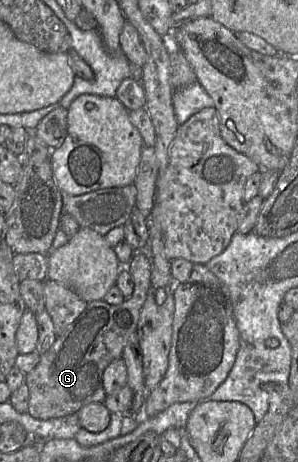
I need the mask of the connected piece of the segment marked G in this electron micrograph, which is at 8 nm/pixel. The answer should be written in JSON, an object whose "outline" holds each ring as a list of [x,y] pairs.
{"outline":[[[135,252],[125,267],[134,280],[133,294],[122,303],[111,305],[104,300],[89,302],[85,310],[40,356],[36,367],[26,374],[29,388],[28,413],[41,420],[77,413],[90,403],[104,403],[106,392],[103,373],[114,360],[122,358],[128,338],[136,333],[140,312],[151,287],[152,261],[148,254]]]}

